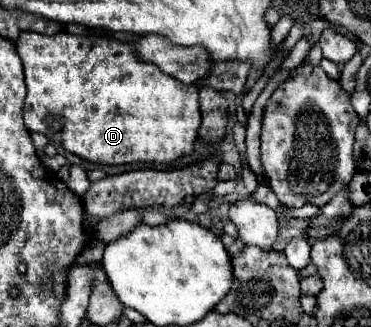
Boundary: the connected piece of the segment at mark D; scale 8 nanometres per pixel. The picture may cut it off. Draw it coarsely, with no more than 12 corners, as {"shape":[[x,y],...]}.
{"shape":[[20,35],[24,123],[102,165],[172,163],[198,87],[94,35]]}

